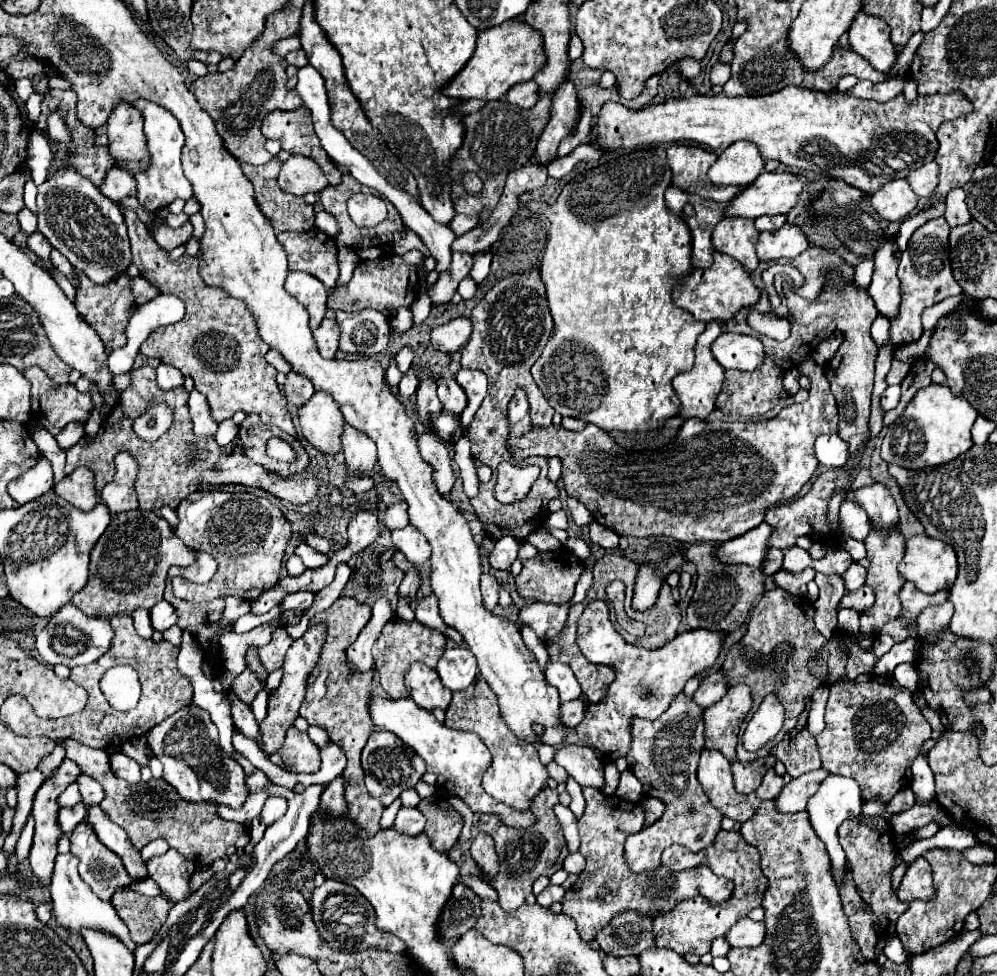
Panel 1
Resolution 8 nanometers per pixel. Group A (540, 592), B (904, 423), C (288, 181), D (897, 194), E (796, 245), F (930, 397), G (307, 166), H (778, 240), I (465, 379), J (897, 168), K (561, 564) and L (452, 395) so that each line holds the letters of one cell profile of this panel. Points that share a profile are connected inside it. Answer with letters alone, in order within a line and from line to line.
A K
B F
C G
D
E H
I
J
L

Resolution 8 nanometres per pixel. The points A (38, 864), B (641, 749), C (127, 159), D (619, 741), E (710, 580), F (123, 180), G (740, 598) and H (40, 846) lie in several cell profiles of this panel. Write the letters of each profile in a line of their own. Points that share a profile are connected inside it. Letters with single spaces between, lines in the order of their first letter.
A H
B
C
D
E G
F

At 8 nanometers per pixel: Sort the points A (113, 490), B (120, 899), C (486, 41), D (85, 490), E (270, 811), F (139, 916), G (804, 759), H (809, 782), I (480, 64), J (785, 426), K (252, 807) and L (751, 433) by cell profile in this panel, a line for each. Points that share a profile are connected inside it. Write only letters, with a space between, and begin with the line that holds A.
A
B F
C I
D
E
G
H
J L
K

